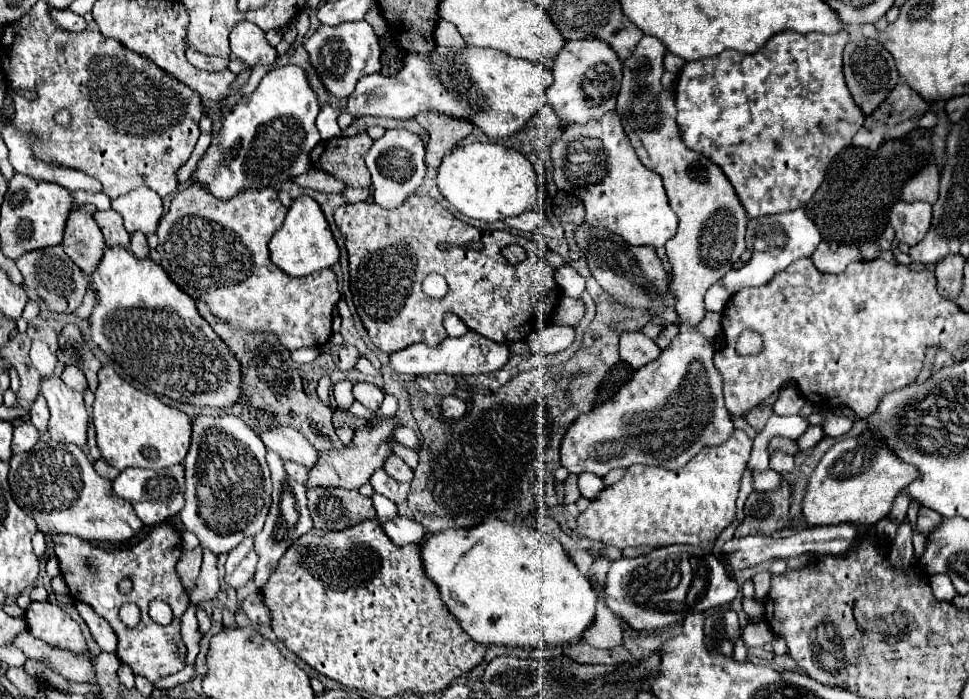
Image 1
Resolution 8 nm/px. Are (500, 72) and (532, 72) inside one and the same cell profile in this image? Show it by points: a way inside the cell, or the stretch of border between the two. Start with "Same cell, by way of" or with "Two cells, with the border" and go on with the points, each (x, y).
Same cell, by way of (527, 76)

